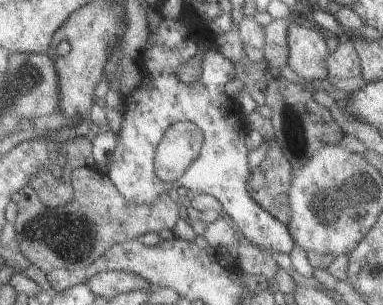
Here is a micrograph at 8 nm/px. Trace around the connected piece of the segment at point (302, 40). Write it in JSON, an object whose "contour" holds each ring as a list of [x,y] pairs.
{"contour":[[[290,22],[286,33],[288,45],[287,67],[296,73],[301,81],[326,79],[325,58],[330,54],[331,44],[323,40],[310,24],[296,25]]]}

